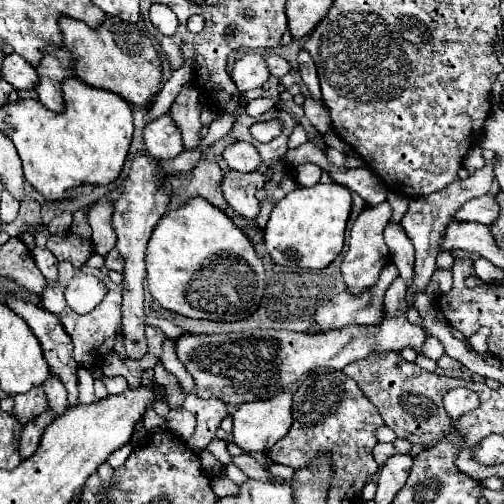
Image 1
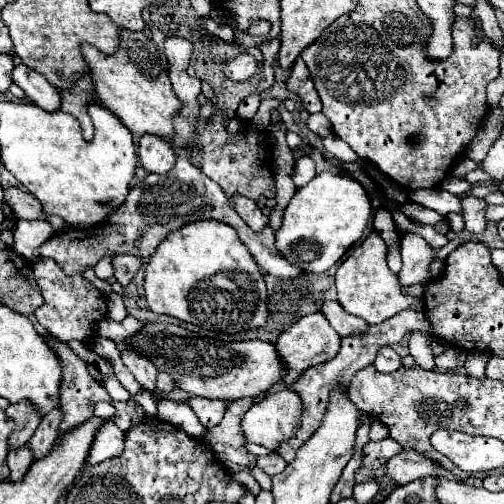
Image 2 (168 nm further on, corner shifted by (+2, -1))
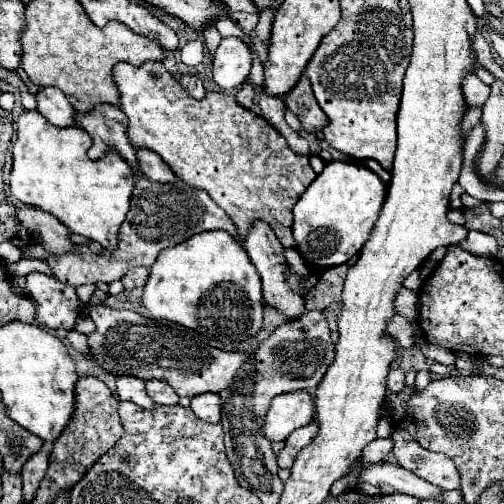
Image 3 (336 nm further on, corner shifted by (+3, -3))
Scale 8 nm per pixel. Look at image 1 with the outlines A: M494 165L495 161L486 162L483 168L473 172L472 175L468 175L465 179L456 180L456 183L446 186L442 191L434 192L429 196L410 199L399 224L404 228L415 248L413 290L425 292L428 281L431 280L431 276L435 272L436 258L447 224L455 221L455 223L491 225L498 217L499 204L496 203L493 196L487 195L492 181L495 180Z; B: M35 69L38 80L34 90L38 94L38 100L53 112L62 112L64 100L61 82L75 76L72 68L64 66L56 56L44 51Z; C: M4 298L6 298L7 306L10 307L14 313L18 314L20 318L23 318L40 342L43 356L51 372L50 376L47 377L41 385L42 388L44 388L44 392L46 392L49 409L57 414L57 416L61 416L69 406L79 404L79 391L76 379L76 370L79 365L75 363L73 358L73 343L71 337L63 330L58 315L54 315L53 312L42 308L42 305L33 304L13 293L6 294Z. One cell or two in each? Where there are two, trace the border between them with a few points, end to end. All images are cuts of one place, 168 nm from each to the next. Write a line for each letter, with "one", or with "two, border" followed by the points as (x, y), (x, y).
A: two, border (486, 195), (471, 197), (465, 201), (453, 212), (451, 217), (453, 220)
B: one
C: two, border (50, 373), (53, 373), (65, 388), (69, 405)

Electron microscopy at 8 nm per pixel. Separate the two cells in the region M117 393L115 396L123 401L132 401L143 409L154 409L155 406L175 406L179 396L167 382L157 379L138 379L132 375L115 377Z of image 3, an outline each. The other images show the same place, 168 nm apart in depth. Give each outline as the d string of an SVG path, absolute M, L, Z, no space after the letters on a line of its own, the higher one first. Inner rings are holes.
M120 375L115 377L115 385L117 388L115 396L120 399L120 402L132 401L143 409L154 409L157 406L157 403L147 395L144 379L138 379L132 375Z
M145 379L144 382L147 395L153 402L157 403L157 406L175 406L179 404L180 397L167 382L160 382L157 379Z

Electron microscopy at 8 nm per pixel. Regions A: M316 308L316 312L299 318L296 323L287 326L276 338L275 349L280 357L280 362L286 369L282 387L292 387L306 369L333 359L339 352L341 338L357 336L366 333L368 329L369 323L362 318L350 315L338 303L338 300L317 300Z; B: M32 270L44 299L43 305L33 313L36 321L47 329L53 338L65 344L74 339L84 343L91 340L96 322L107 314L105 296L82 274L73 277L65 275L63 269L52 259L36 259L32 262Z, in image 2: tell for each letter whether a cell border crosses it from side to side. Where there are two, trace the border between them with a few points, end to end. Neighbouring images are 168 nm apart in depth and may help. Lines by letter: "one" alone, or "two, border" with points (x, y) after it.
A: two, border (316, 310), (323, 314), (340, 338)
B: one

